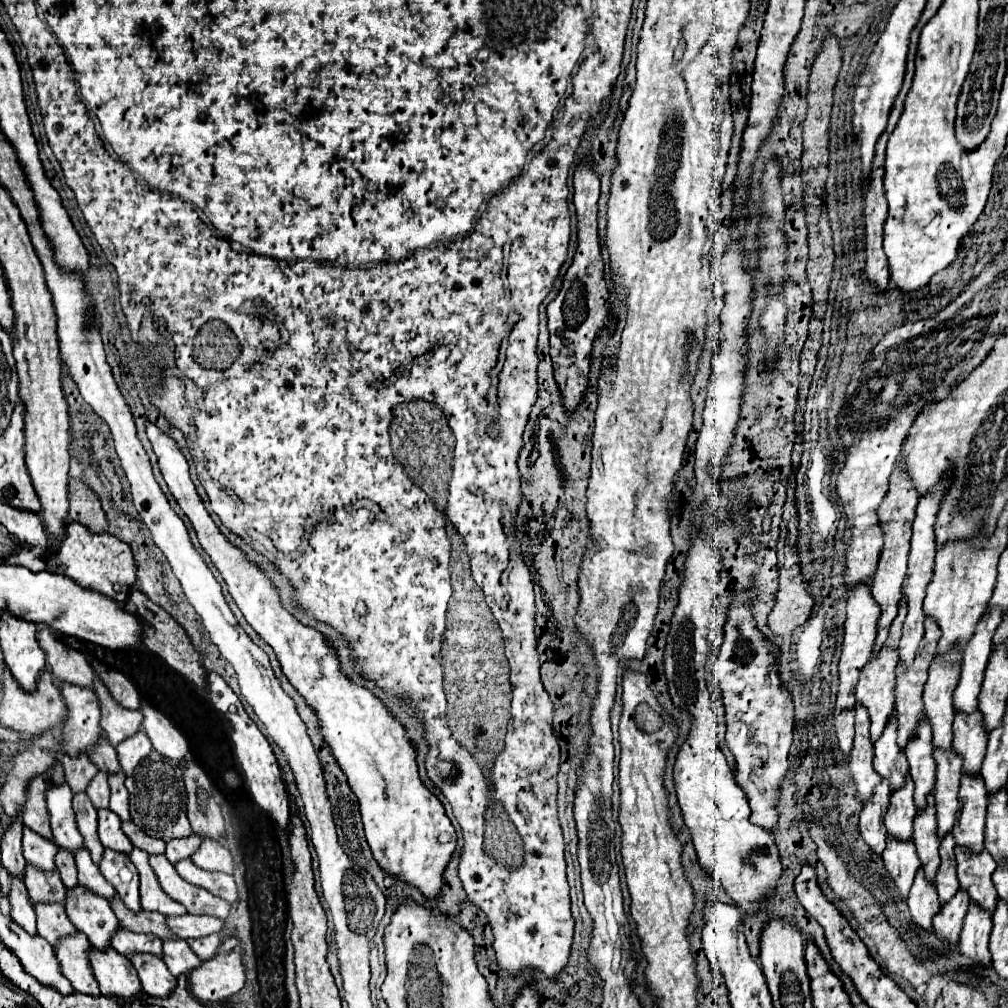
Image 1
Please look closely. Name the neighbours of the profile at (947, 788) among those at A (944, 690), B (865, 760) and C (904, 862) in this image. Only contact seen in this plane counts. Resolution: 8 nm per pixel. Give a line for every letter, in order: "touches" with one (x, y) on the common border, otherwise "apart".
A: touches (942, 749)
B: apart
C: apart

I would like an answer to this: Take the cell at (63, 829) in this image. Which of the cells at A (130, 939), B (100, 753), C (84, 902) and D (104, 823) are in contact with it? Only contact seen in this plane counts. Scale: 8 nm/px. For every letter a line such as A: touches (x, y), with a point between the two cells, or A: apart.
A: apart
B: apart
C: apart
D: apart

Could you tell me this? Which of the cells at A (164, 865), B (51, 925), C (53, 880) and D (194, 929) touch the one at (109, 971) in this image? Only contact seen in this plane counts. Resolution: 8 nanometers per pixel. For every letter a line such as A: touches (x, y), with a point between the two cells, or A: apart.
A: apart
B: apart
C: apart
D: apart

